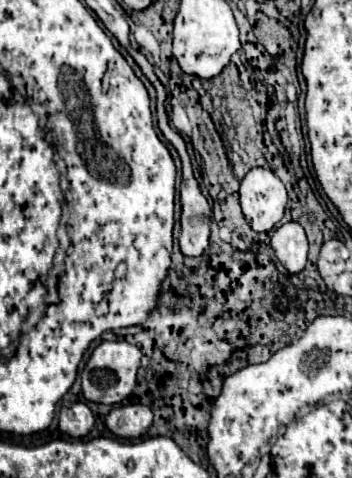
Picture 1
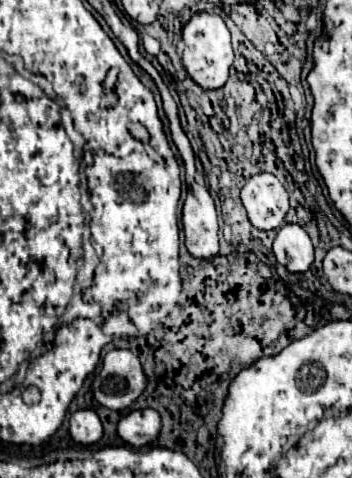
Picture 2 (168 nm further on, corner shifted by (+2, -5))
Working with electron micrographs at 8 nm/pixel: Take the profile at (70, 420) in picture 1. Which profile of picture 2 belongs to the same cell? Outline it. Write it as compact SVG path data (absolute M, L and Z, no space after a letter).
M78 410L70 416L70 436L78 444L94 444L102 438L102 424L94 410Z

